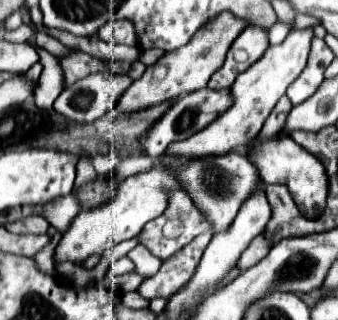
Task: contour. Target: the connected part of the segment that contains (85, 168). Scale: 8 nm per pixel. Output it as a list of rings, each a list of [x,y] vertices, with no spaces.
[[[80,158],[80,162],[78,162],[78,176],[76,176],[74,184],[80,186],[80,184],[84,184],[86,180],[90,180],[94,176],[96,176],[96,170],[94,170],[90,158]]]

